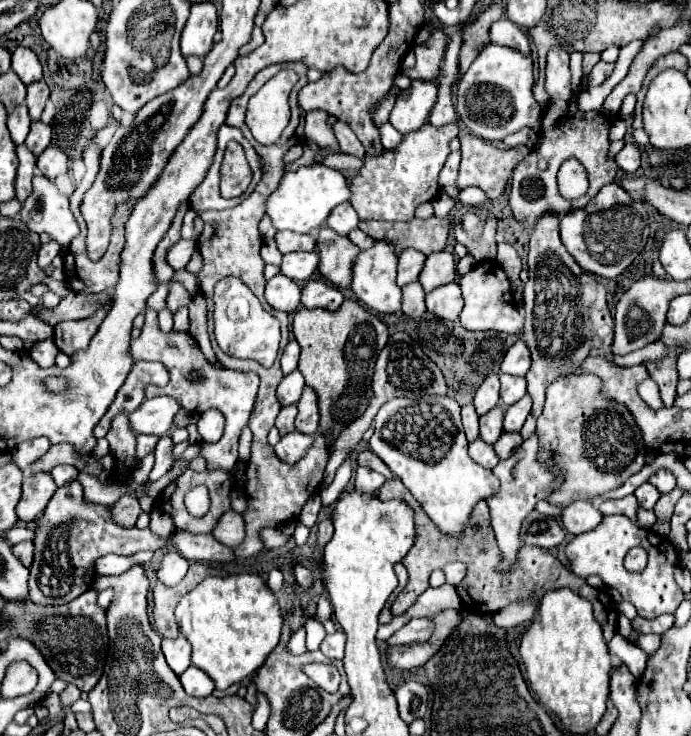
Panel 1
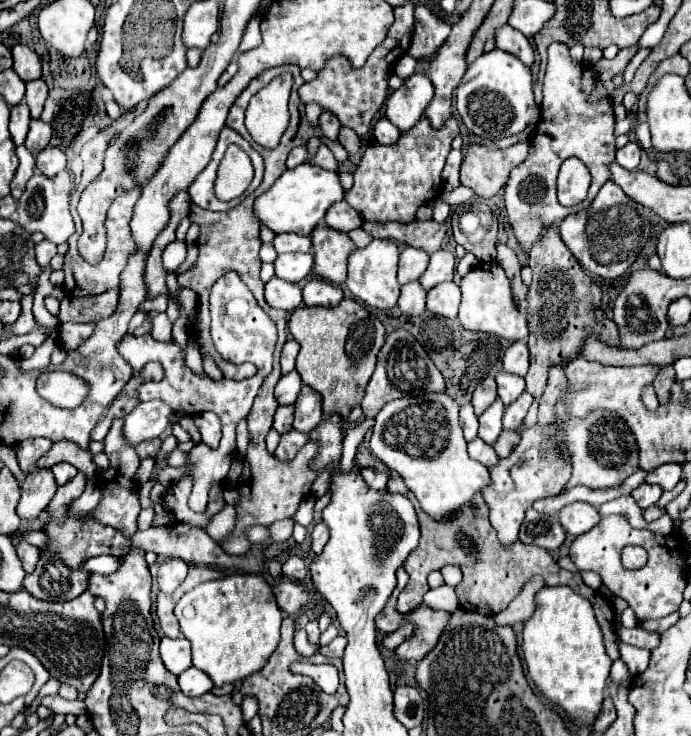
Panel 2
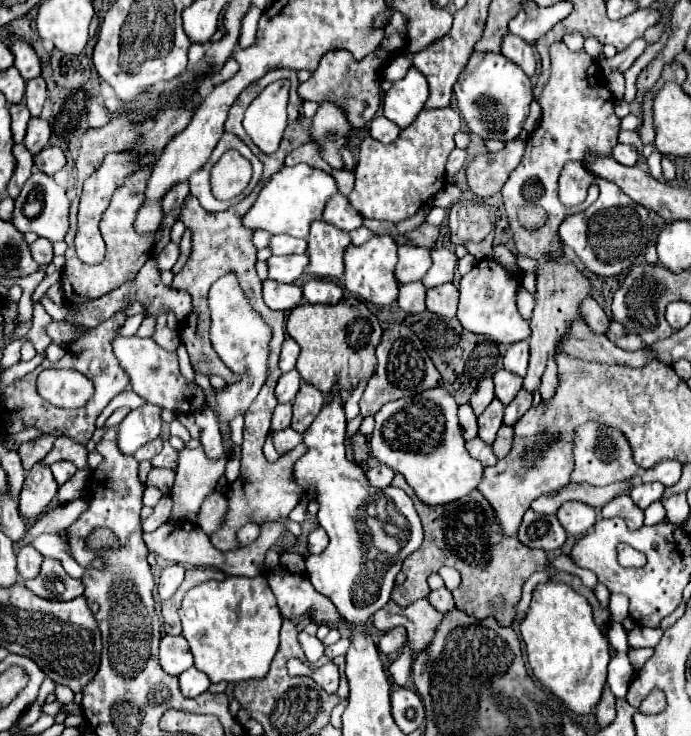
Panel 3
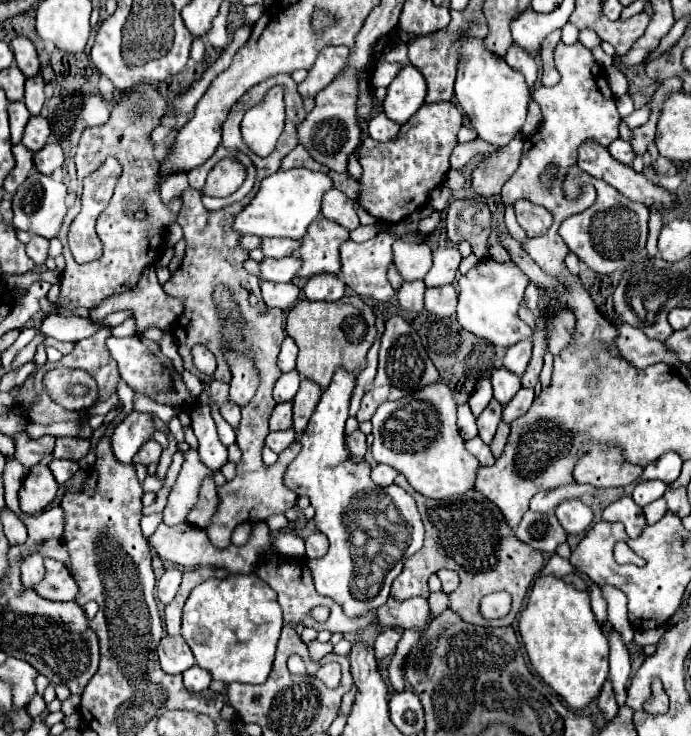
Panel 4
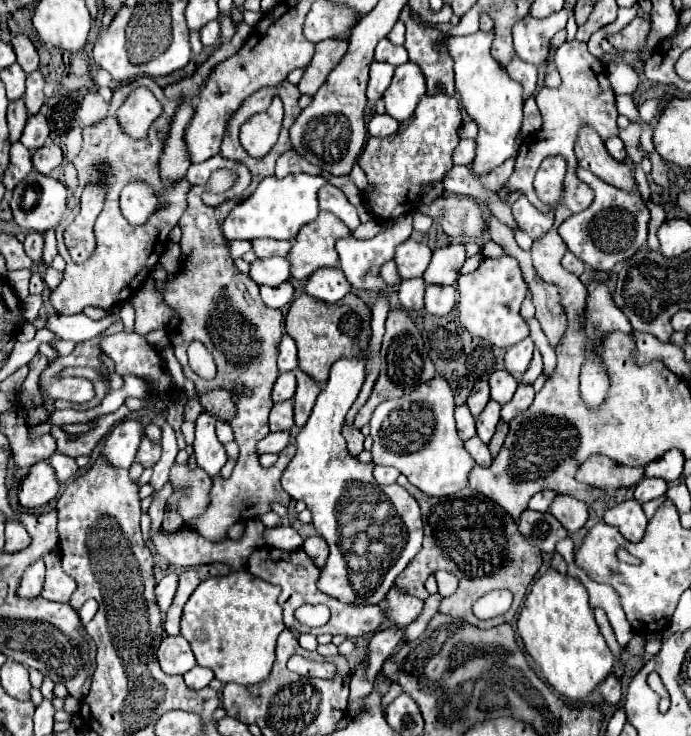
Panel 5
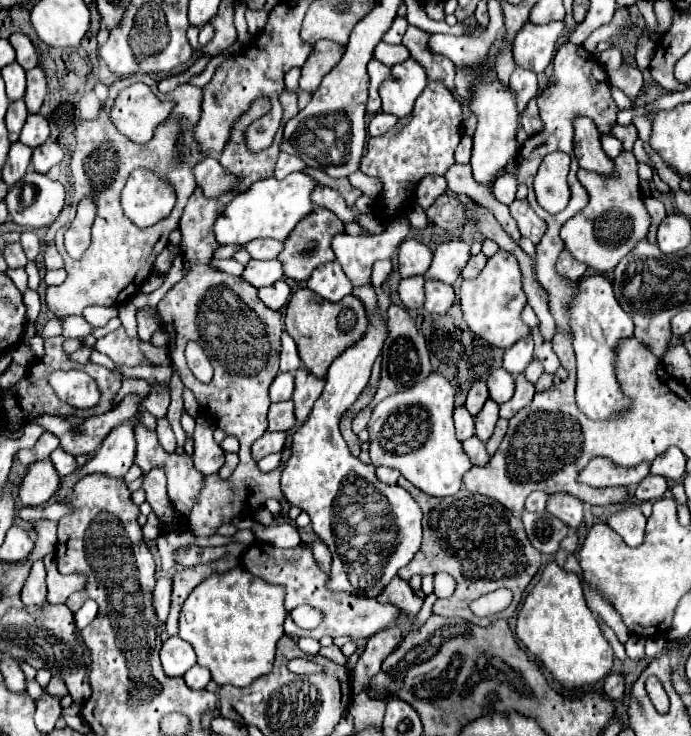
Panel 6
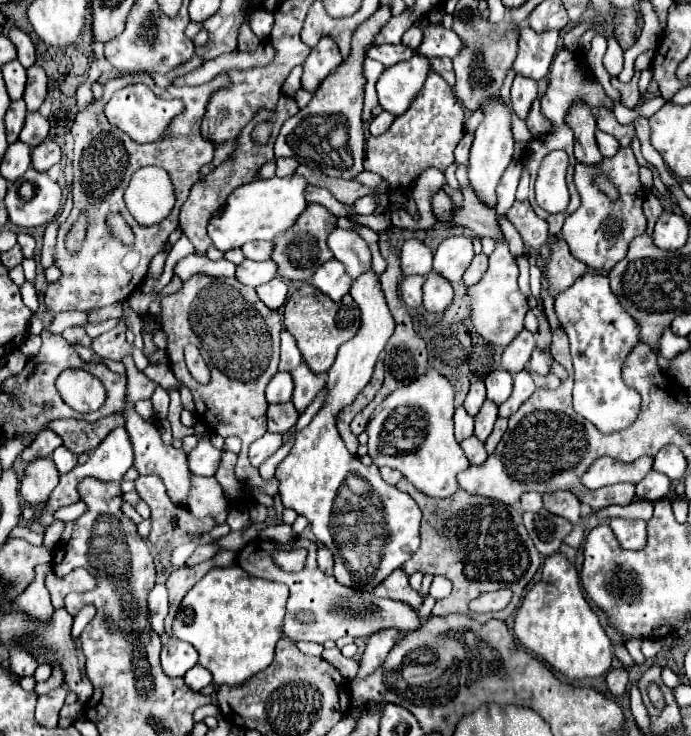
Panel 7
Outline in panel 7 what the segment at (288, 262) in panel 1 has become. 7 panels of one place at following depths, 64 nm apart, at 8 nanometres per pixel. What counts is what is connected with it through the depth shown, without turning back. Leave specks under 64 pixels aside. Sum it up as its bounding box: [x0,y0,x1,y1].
[236,260,276,288]

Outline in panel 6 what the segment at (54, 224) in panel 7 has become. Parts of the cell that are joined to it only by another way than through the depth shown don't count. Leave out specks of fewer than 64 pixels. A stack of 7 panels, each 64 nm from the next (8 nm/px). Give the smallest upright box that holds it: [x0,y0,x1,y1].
[44,244,62,270]

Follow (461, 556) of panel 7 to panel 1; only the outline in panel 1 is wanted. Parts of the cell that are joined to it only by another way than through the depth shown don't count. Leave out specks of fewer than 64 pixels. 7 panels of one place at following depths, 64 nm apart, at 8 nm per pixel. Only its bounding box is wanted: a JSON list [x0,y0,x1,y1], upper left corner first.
[378,478,618,642]

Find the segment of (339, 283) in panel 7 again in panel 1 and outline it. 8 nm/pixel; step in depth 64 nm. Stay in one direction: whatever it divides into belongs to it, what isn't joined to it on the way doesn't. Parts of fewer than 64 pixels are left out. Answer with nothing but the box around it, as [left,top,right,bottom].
[302,280,344,310]

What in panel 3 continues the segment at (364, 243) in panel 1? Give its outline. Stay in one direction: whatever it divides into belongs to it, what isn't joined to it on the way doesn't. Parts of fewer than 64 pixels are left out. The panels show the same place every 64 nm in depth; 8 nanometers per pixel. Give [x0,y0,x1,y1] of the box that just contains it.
[350,226,374,244]

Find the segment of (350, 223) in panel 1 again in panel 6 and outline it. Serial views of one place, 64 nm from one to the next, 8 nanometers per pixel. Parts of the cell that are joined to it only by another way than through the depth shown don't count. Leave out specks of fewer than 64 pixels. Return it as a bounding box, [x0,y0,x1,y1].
[312,186,354,222]

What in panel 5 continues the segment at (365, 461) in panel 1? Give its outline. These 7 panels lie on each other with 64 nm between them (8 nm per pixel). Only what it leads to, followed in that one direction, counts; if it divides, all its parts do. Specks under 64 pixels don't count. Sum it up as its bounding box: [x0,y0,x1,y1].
[342,424,364,456]

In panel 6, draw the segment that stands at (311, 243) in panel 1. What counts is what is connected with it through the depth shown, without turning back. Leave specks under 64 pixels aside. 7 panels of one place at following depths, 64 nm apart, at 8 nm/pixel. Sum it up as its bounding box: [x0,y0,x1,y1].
[244,238,282,260]

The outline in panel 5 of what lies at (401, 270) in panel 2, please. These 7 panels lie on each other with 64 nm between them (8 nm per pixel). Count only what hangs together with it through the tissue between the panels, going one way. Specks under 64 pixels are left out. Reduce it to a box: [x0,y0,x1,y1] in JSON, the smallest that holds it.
[394,238,432,278]

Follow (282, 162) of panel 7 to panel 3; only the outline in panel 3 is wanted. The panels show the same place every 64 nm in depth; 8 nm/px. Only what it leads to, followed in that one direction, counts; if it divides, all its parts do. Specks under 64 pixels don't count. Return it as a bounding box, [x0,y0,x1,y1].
[286,144,332,172]

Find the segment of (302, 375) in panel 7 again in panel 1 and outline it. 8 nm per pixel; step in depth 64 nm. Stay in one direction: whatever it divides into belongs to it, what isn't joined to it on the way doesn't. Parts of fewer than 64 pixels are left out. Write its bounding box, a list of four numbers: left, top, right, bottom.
[296,386,320,434]

